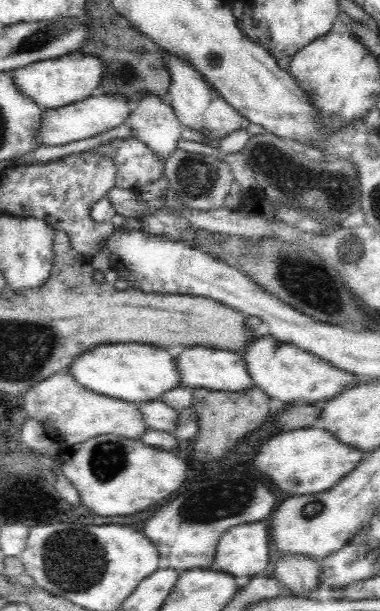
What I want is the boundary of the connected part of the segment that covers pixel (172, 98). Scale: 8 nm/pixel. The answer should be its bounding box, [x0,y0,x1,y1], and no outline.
[162,49,250,140]

